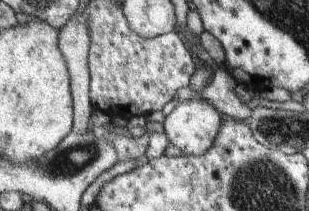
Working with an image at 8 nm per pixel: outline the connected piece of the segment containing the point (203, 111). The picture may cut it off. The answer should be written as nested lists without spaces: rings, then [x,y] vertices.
[[[191,99],[182,101],[170,114],[167,114],[163,127],[170,144],[180,149],[181,155],[202,156],[213,147],[224,121],[222,113],[219,113],[208,101]]]

